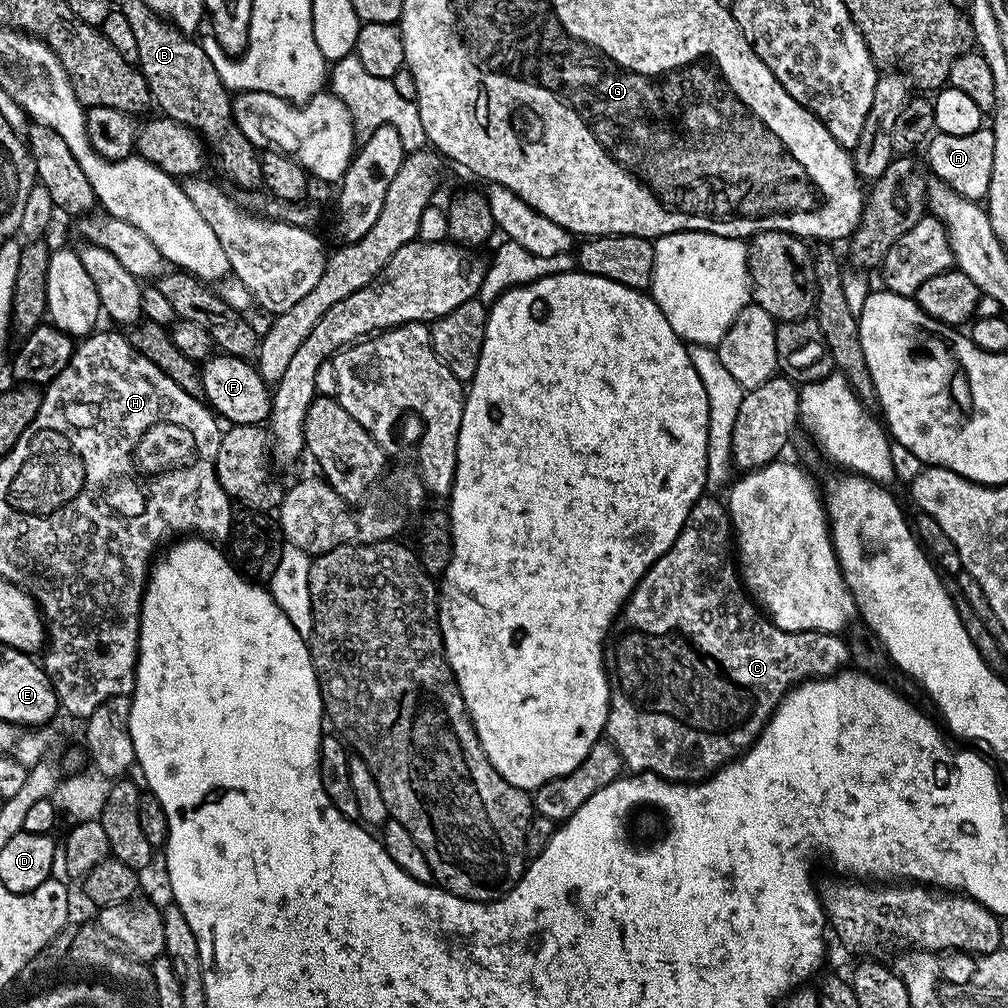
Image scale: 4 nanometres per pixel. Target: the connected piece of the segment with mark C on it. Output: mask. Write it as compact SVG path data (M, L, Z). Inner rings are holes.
M705 494L694 502L678 538L674 538L666 554L657 558L650 566L648 573L636 583L636 589L621 608L616 623L612 625L611 635L606 641L604 667L608 674L608 717L604 736L608 743L613 744L618 750L621 765L632 774L652 772L662 780L673 782L707 780L716 769L723 768L728 761L747 752L748 747L756 741L760 731L776 711L776 705L780 703L784 693L793 687L792 656L808 656L811 652L821 652L824 656L842 656L842 658L848 656L848 645L839 635L783 632L753 603L749 593L742 587L742 581L738 575L738 564L733 559L734 533L728 518L728 509L721 501L719 504L716 499L715 495Z

